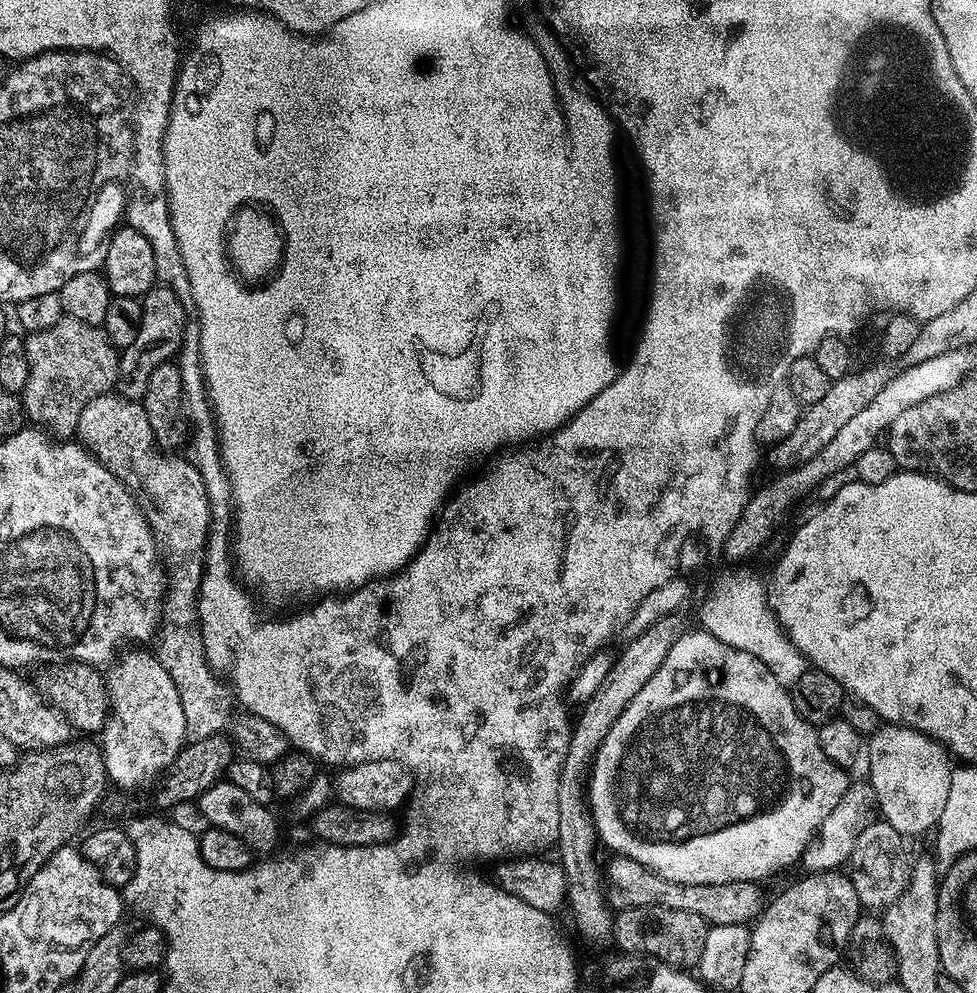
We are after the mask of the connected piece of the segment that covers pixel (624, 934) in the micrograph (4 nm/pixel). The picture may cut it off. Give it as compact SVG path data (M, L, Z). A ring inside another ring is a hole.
M625 906L621 912L615 913L612 922L611 939L616 939L615 947L622 952L635 952L637 956L653 956L655 960L666 962L681 970L692 970L702 958L702 946L706 942L709 925L698 914L690 914L687 910L670 910L669 908L633 908Z

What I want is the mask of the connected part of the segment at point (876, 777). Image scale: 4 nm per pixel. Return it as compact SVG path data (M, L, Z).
M885 723L880 727L884 728L878 729L872 741L866 744L866 780L876 795L879 815L906 838L931 833L939 824L942 810L946 810L946 797L950 795L950 778L954 771L950 753L943 744L903 724Z

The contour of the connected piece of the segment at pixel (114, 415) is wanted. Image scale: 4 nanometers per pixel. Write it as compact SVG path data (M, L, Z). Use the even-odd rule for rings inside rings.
M115 391L105 392L103 396L96 396L90 402L86 402L86 410L82 410L82 418L78 418L75 435L136 497L136 503L140 505L148 524L152 527L152 533L156 535L156 541L162 551L162 563L166 569L166 595L158 629L160 645L154 648L154 652L166 674L170 674L170 679L178 690L178 698L187 701L188 688L192 692L198 691L199 688L205 688L208 692L214 691L216 676L212 672L215 671L206 658L198 614L200 587L204 577L204 554L208 551L208 534L214 515L213 505L208 505L208 488L204 485L203 474L190 461L179 460L176 457L179 455L165 454L161 451L150 430L150 418L146 418L143 403L140 400L127 400Z

